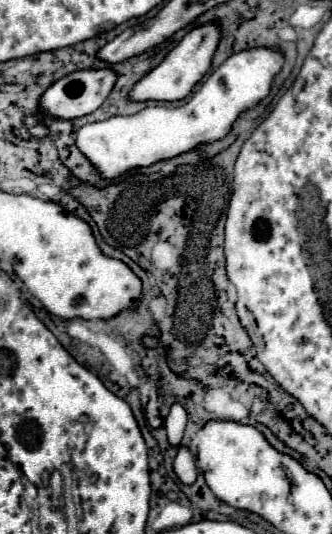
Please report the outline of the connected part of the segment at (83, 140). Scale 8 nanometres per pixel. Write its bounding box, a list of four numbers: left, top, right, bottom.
[77,46,285,180]

